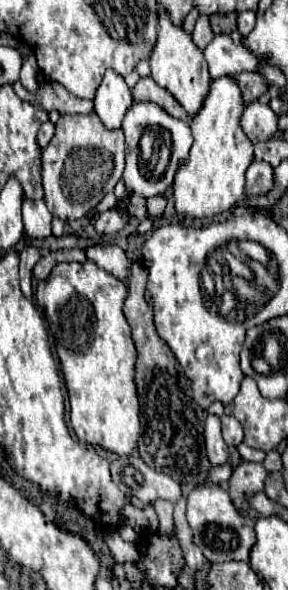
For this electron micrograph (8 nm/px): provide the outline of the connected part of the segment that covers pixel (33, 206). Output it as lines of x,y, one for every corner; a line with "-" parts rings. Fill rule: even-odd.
27,198
23,202
23,224
25,234
31,238
47,238
51,236
51,212
47,210
43,200

